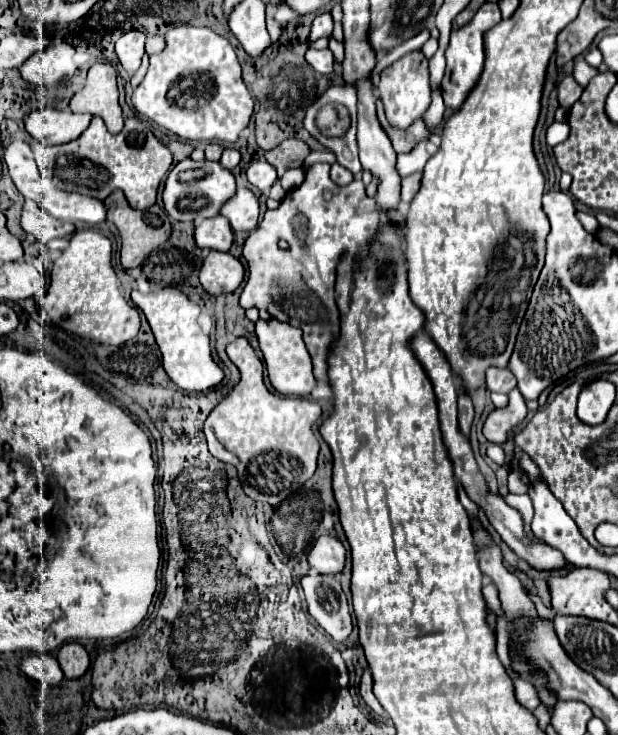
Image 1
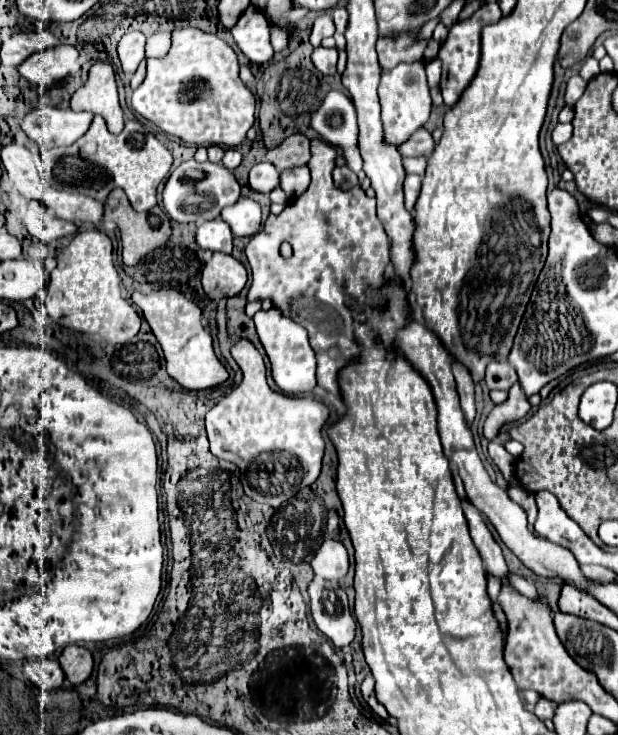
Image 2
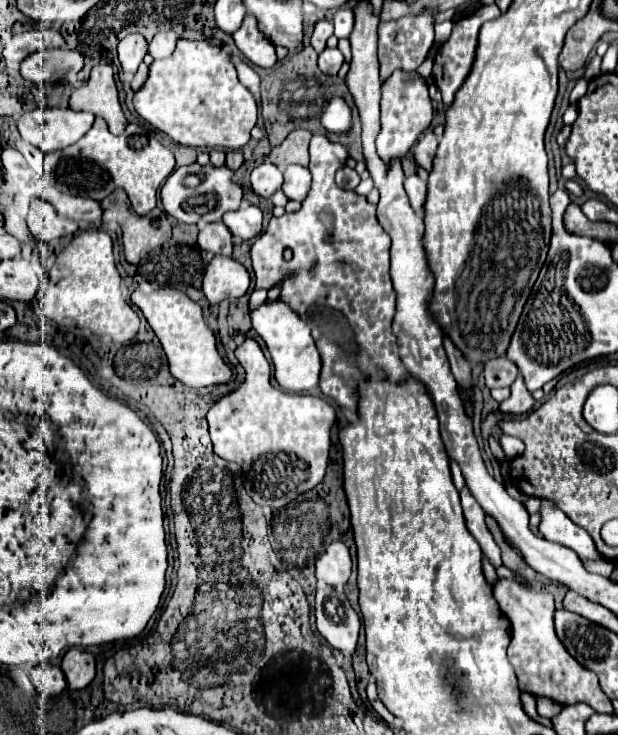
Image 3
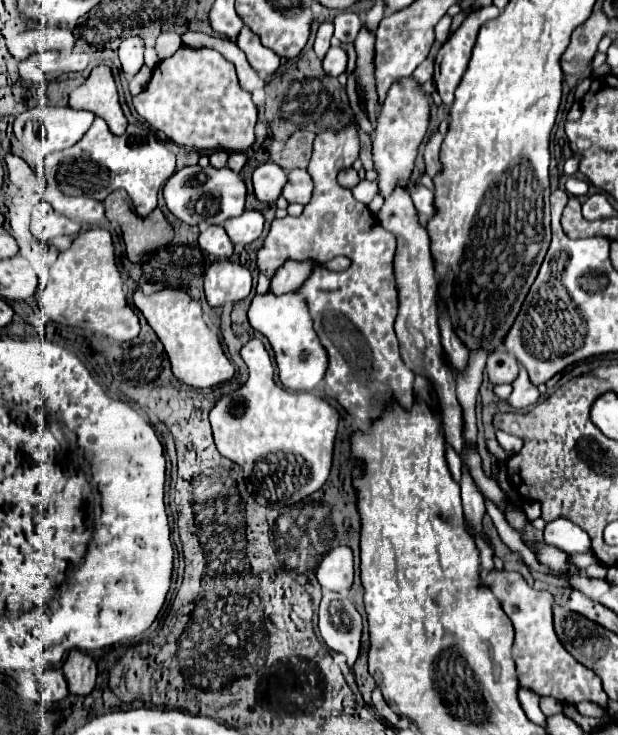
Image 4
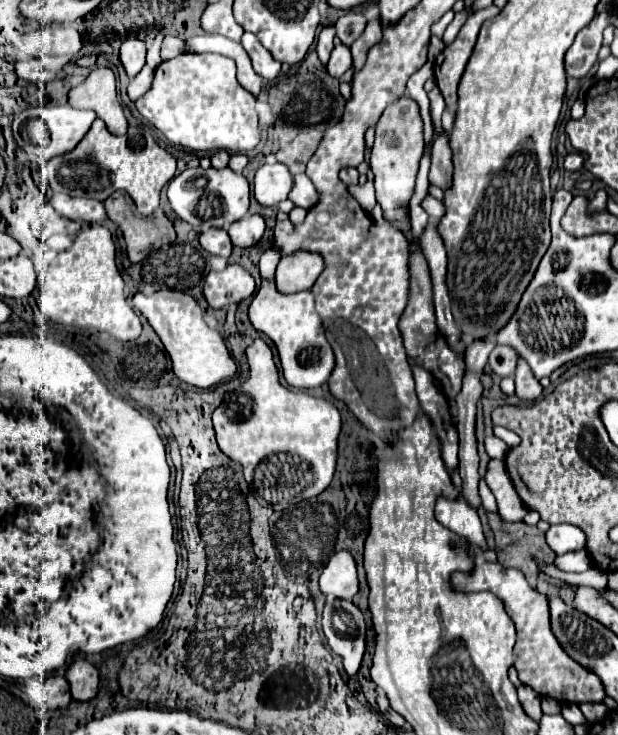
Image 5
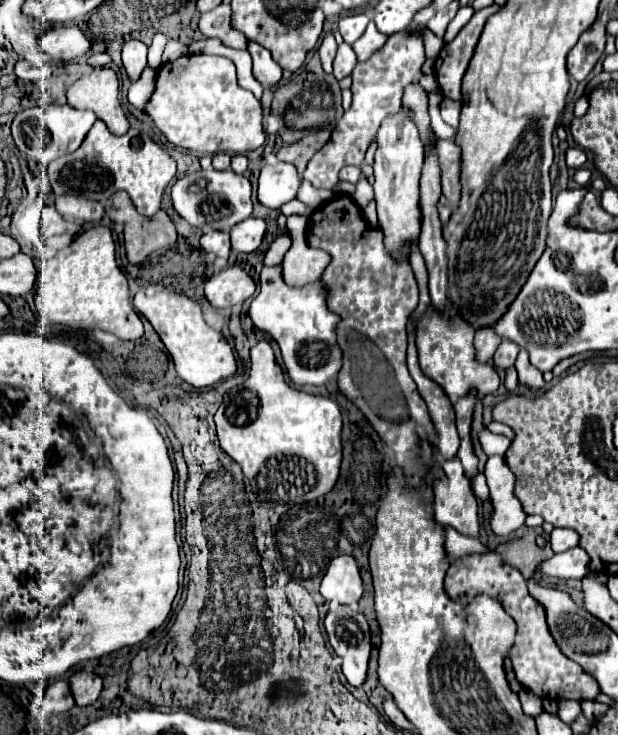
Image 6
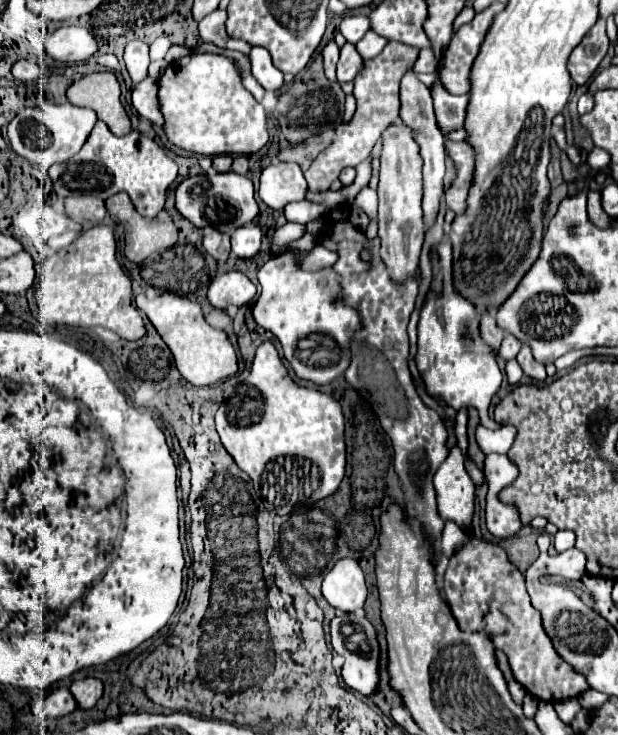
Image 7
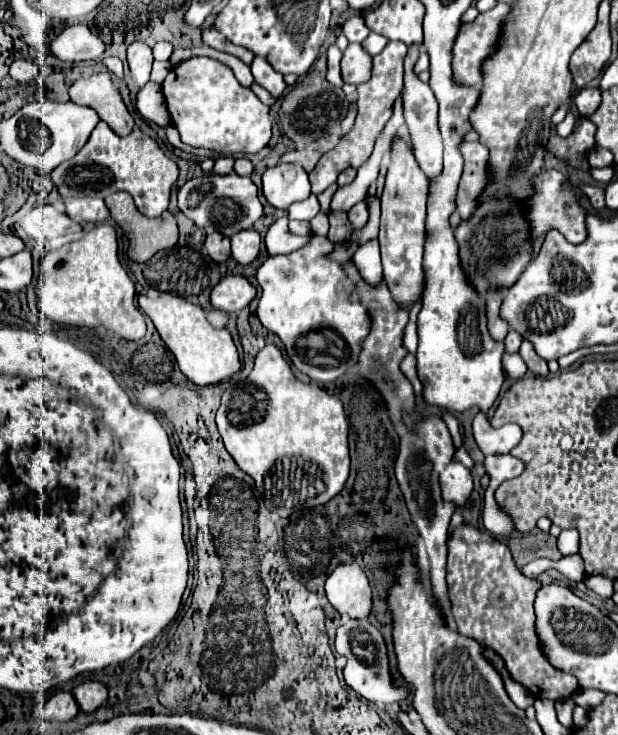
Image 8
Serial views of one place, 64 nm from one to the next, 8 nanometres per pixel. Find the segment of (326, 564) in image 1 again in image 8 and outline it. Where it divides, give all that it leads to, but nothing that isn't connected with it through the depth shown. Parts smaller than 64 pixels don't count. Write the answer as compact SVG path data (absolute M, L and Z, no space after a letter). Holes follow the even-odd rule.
M356 562L340 564L328 576L326 596L342 616L368 620L372 614L372 590L364 570Z

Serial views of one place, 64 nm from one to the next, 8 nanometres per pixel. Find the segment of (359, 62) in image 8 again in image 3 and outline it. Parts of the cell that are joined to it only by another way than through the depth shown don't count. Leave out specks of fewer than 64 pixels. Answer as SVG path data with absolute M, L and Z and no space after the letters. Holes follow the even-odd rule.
M326 48L326 50L318 56L318 66L320 66L320 70L322 70L324 74L328 74L328 76L338 74L338 70L340 70L342 64L344 64L344 56L342 56L342 52L340 52L338 48Z

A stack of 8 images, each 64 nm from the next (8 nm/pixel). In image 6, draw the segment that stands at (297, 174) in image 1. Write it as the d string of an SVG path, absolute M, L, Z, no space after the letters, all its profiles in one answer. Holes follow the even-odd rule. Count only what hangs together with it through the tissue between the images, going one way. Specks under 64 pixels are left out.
M302 180L302 190L298 190L298 200L302 200L308 206L322 206L334 198L332 190L316 190L310 186L310 182Z

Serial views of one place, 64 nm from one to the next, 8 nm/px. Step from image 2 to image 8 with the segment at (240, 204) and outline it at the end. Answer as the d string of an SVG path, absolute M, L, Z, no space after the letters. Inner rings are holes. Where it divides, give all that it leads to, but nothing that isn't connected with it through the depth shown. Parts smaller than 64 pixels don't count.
M242 230L238 234L234 234L232 238L232 258L246 266L252 264L258 258L258 250L260 250L260 236L256 230Z

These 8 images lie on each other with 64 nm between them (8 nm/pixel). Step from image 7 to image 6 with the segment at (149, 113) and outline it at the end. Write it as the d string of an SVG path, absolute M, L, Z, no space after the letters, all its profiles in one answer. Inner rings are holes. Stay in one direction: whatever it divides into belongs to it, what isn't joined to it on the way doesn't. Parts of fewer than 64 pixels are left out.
M146 68L142 72L142 78L130 86L130 92L128 92L130 104L136 106L138 110L146 112L146 104L148 104L146 100L152 96L152 92L156 88L154 84L156 84L156 72L152 68Z

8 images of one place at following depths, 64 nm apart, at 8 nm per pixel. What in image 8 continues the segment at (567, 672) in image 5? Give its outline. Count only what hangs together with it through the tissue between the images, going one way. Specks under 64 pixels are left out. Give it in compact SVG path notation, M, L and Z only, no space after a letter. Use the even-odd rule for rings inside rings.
M472 524L456 526L448 540L446 582L458 632L500 654L512 680L526 686L532 696L548 700L568 698L578 690L578 680L572 674L556 670L546 660L534 630L534 600L542 580L526 578L516 568L506 544Z

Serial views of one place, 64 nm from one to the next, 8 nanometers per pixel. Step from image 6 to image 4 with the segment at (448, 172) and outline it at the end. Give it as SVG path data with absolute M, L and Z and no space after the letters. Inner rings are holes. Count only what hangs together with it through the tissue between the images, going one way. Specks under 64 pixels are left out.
M434 134L430 138L430 142L426 144L426 152L424 152L424 164L426 164L426 174L430 178L434 178L440 170L442 170L442 162L440 162L440 146L442 146L442 134Z

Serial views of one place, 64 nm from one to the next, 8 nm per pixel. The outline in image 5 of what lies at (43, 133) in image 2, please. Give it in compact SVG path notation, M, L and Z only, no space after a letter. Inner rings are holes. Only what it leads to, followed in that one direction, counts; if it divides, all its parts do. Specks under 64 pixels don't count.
M46 104L46 106L38 106L38 108L26 108L22 114L14 116L12 130L14 130L14 136L16 136L16 140L18 140L18 146L26 148L26 146L28 146L28 140L30 140L30 142L34 140L34 136L32 136L32 132L30 132L30 126L32 126L30 120L40 120L40 122L46 126L46 130L48 130L48 144L36 144L36 142L32 142L30 150L32 150L38 158L42 158L42 162L46 162L46 160L50 160L50 158L54 158L54 156L60 156L60 154L66 154L66 152L74 150L76 144L78 144L78 142L84 138L84 134L90 130L94 118L96 118L96 114L94 114L92 110L76 110L76 108L68 106L68 104L64 104L64 106L50 106L50 104Z

